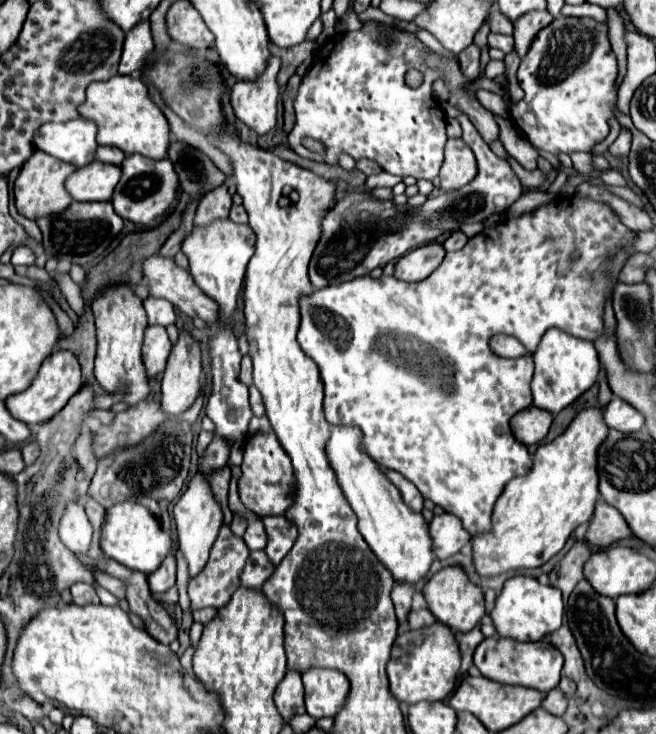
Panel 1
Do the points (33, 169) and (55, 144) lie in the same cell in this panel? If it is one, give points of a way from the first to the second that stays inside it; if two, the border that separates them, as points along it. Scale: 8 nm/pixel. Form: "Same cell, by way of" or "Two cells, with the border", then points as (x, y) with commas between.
Two cells, with the border (37, 150), (43, 151), (45, 154), (48, 155), (52, 155), (52, 157), (55, 157), (60, 161), (64, 161), (64, 163), (75, 165), (77, 168)

